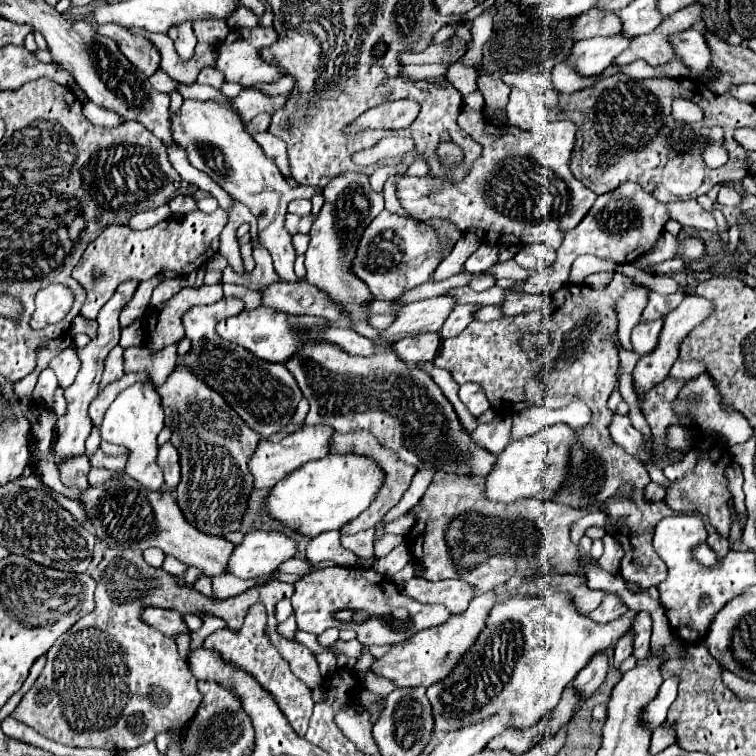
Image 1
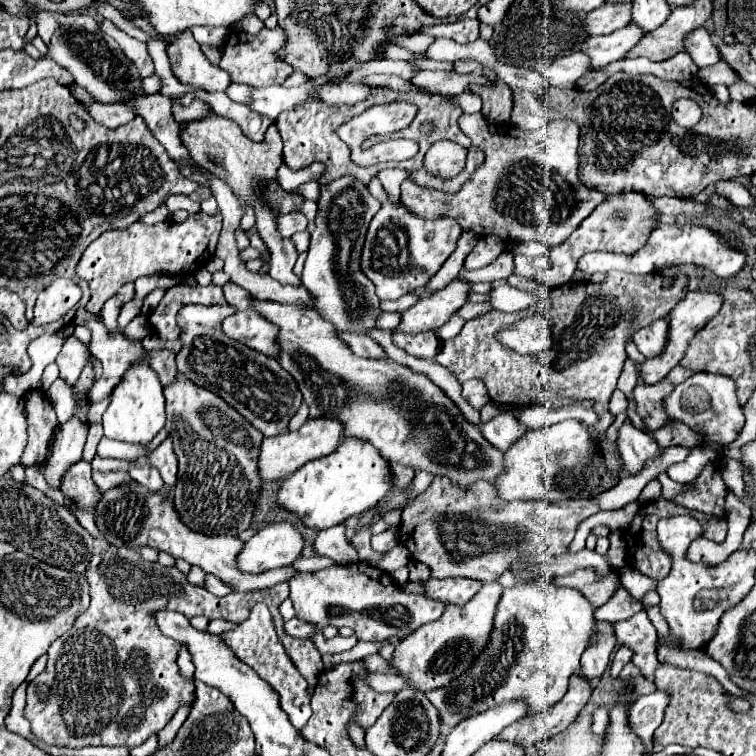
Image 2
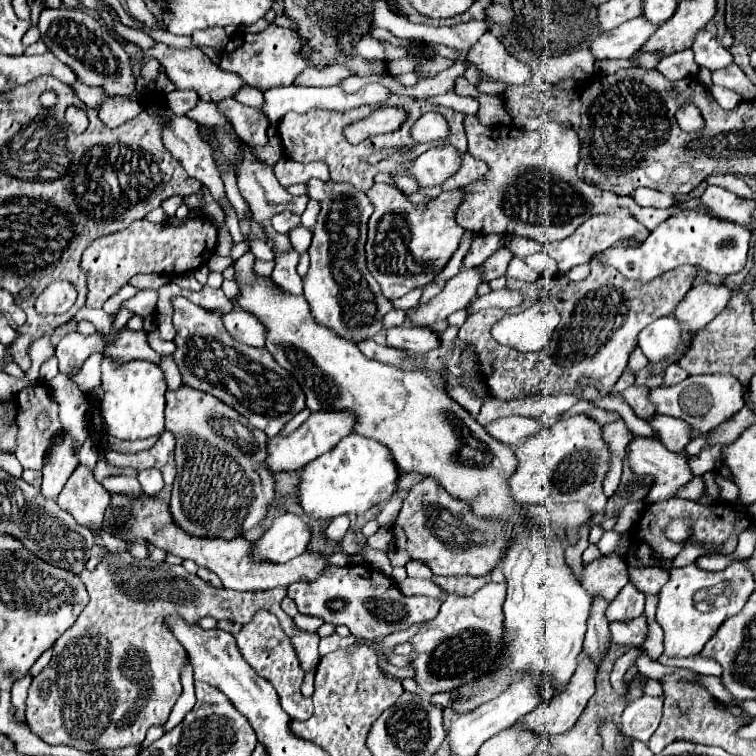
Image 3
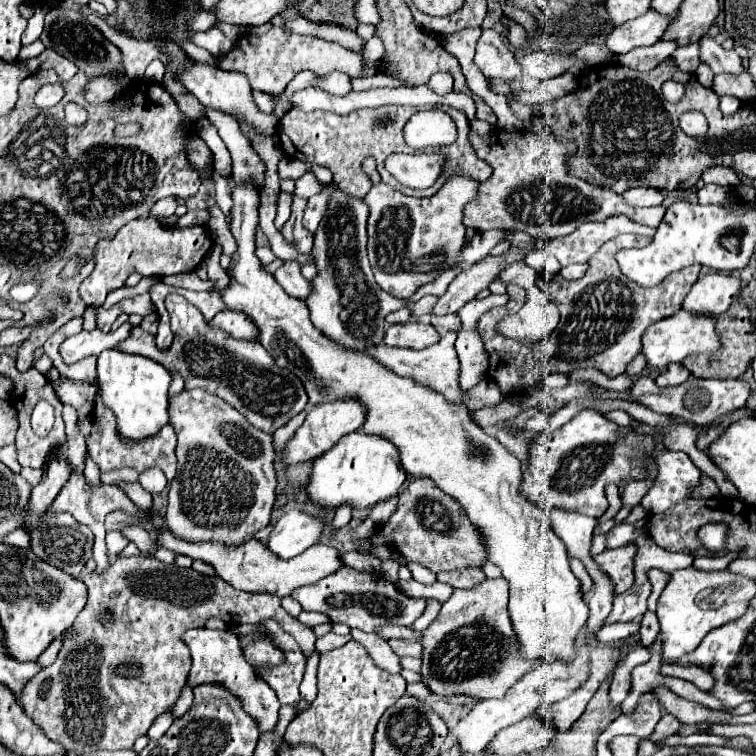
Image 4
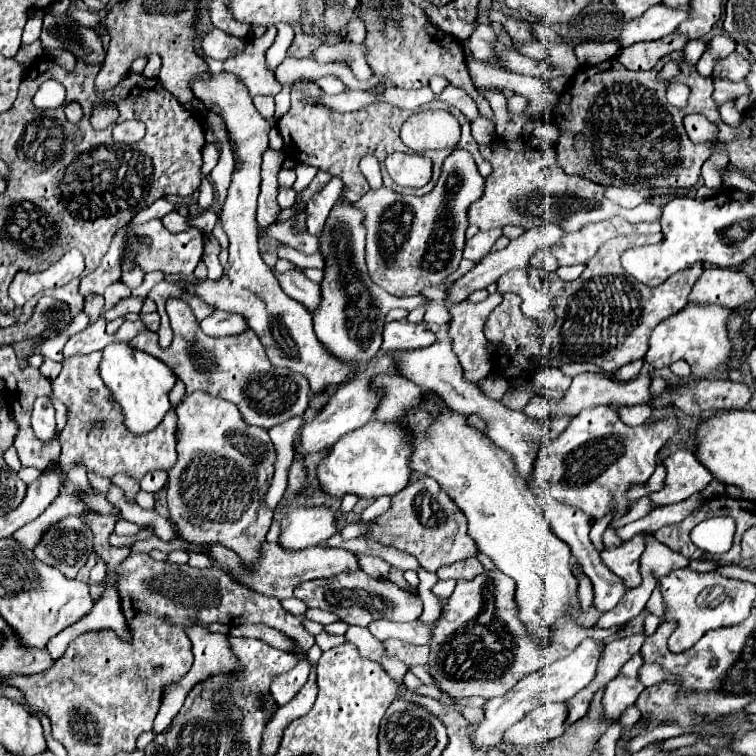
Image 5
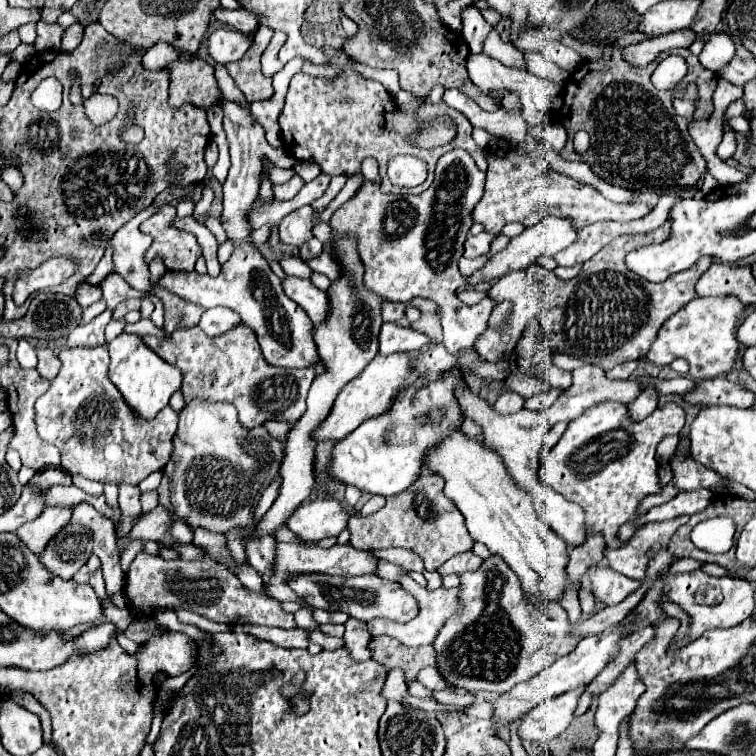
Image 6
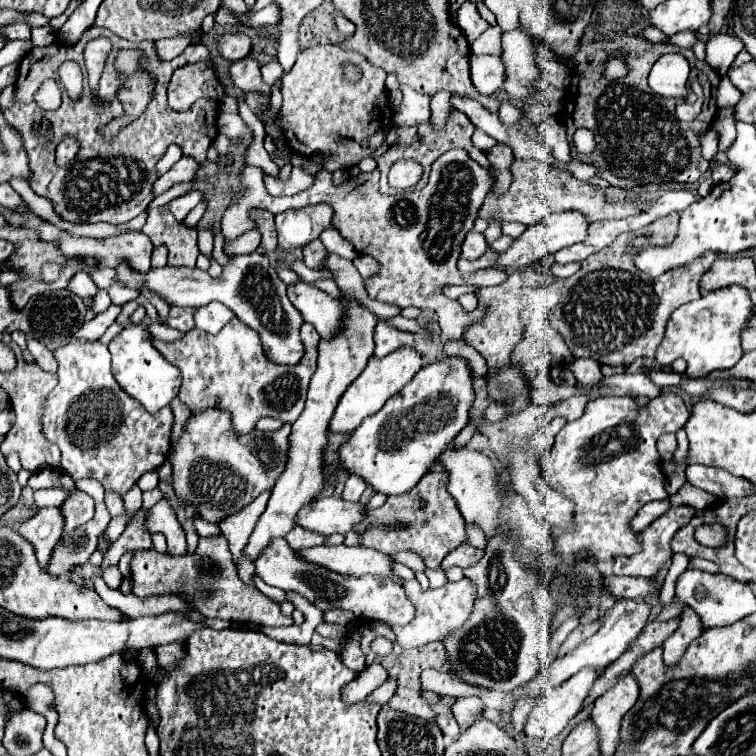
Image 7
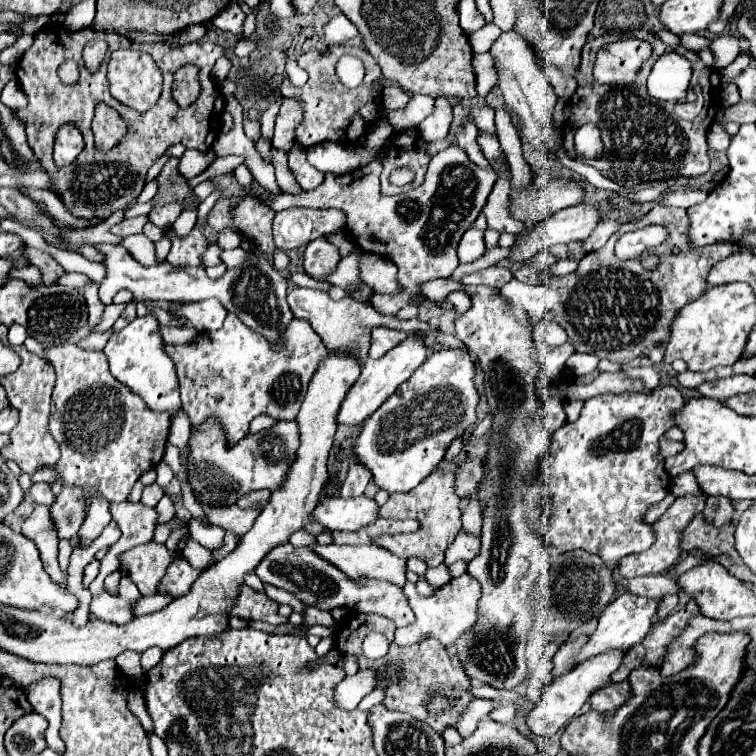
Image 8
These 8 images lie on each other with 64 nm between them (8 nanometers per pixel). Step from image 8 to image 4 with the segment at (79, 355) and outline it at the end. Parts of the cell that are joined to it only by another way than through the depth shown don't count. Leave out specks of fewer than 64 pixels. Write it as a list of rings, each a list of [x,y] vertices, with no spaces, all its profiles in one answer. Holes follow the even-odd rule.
[[[60,376],[58,386],[56,386],[56,396],[62,404],[70,404],[78,410],[78,430],[86,438],[86,452],[98,464],[100,472],[110,472],[116,468],[134,468],[136,472],[144,472],[148,468],[160,468],[164,470],[166,478],[172,480],[176,474],[176,434],[172,430],[172,424],[164,424],[162,430],[150,438],[144,440],[130,440],[124,438],[118,432],[116,426],[116,416],[112,410],[104,406],[104,400],[100,396],[100,386],[92,380],[72,380],[66,376]],[[40,400],[32,412],[32,430],[38,436],[46,436],[52,430],[52,424],[54,424],[54,408],[46,400]]]

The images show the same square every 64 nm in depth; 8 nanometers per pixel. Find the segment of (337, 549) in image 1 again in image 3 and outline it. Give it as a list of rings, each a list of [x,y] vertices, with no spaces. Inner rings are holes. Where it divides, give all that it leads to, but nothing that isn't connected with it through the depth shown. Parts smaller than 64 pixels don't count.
[[[340,514],[340,516],[336,516],[336,518],[330,522],[330,526],[326,528],[326,536],[328,536],[330,540],[338,542],[338,540],[340,540],[340,538],[346,534],[348,526],[350,526],[348,514]]]

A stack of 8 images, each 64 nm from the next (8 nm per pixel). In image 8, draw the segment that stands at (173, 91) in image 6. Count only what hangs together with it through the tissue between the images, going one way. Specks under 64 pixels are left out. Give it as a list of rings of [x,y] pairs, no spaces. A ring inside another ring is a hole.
[[[184,66],[182,70],[176,72],[176,88],[174,88],[174,98],[180,108],[186,108],[190,102],[196,100],[200,92],[198,84],[198,68],[196,66]]]

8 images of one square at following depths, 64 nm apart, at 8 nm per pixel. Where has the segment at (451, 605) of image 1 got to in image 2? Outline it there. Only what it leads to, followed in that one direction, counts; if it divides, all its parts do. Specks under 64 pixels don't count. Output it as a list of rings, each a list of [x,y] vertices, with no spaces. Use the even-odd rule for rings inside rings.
[[[428,578],[426,580],[426,596],[452,602],[452,604],[466,604],[478,590],[482,582],[472,578]]]

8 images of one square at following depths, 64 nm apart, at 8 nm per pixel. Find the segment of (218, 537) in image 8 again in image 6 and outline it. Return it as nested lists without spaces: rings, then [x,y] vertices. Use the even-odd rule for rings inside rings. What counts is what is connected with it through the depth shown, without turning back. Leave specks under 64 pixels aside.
[[[206,550],[198,560],[164,560],[162,556],[152,556],[138,552],[130,570],[126,574],[126,596],[134,608],[134,616],[146,616],[152,608],[188,608],[194,612],[204,612],[210,620],[226,620],[226,624],[264,624],[278,628],[294,628],[294,616],[280,608],[280,602],[258,594],[242,586],[238,576],[222,562],[212,558]]]

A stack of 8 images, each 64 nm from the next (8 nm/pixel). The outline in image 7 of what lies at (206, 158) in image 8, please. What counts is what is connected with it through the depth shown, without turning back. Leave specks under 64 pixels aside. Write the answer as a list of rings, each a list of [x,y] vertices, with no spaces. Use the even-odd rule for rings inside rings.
[[[182,158],[180,162],[176,162],[168,172],[157,179],[153,185],[153,196],[156,197],[164,193],[178,182],[194,180],[198,170],[200,170],[198,162],[192,162],[192,158]]]

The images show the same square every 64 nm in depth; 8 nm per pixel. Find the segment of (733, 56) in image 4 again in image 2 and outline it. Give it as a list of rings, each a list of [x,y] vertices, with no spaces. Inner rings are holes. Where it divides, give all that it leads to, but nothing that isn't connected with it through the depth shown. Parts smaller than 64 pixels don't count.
[[[698,28],[686,36],[686,52],[692,56],[698,68],[706,68],[706,66],[724,62],[718,46],[714,44],[714,40],[710,40],[710,34],[706,28]]]

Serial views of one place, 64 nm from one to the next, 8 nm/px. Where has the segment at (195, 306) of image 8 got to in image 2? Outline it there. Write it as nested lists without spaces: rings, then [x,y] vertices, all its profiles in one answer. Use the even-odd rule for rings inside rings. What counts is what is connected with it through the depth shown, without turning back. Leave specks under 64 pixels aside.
[[[244,310],[234,312],[232,316],[224,318],[222,330],[228,338],[246,344],[252,350],[258,350],[268,356],[276,356],[276,332],[278,328],[264,320],[256,310]]]

